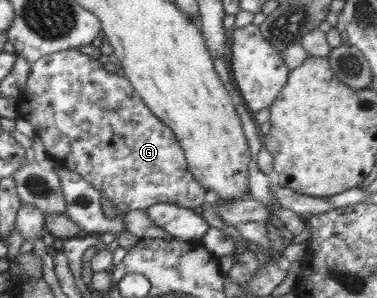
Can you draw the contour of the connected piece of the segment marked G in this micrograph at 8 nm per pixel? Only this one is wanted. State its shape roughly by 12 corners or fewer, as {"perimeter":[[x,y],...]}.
{"perimeter":[[71,49],[17,96],[47,156],[119,215],[203,206],[173,130]]}

